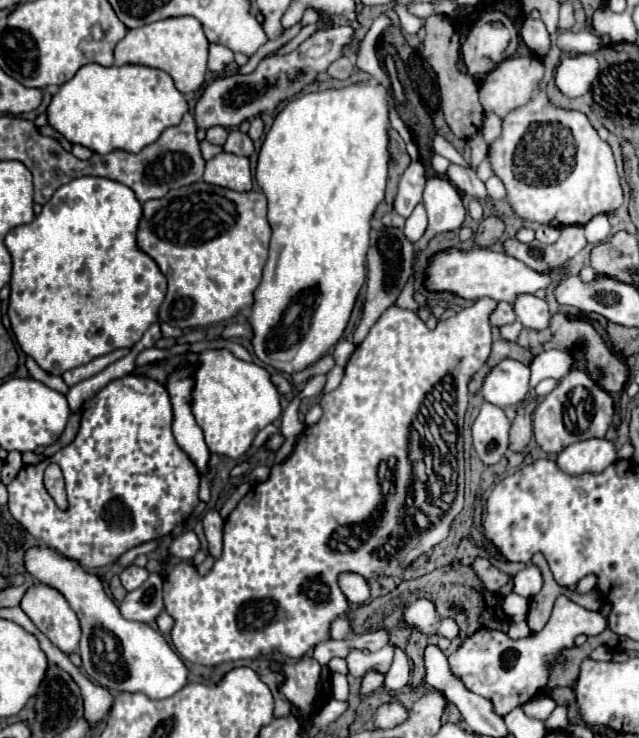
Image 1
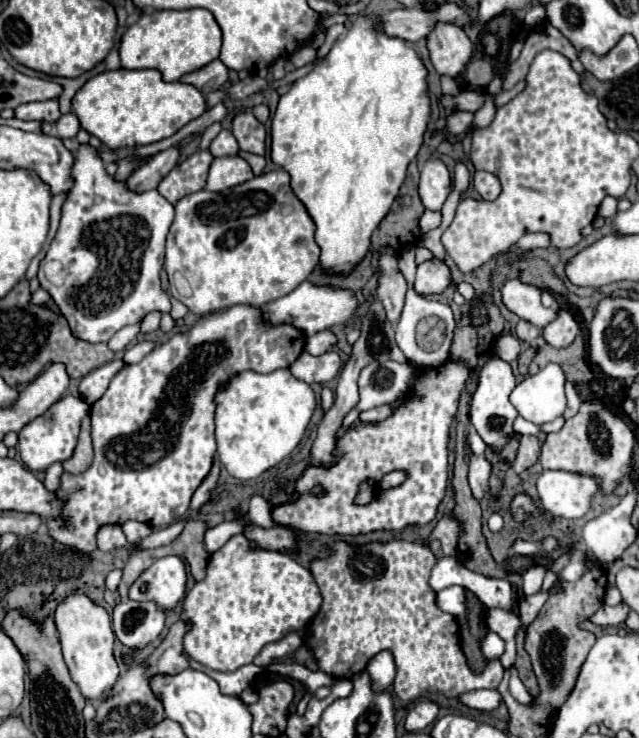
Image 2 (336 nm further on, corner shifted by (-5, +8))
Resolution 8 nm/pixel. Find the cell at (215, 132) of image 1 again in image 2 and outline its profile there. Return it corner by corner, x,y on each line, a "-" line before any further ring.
221,131
213,141
209,151
213,153
213,157
227,157
227,155
239,155
239,145
237,139
233,137
231,131

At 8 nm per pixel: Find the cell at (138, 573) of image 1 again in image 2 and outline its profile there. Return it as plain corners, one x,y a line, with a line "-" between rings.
177,555
157,559
147,571
143,571
129,589
129,599
151,601
163,613
173,611
185,597
187,571
185,561

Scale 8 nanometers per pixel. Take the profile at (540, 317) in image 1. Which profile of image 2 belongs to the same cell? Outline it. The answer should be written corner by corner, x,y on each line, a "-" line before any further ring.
561,311
557,321
553,321
553,325
547,325
545,331
543,331
543,339
557,347
557,349
563,349
563,347
569,347
575,337
579,335
579,325
577,321
573,319
573,315
569,311

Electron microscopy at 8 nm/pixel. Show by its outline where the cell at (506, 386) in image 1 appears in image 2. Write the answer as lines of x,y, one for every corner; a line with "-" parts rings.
549,363
533,377
525,377
511,393
511,403
531,423
543,425
563,415
565,399
565,373
557,363

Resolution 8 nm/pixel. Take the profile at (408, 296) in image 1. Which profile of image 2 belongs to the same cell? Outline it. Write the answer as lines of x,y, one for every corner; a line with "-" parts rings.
437,157
429,159
421,169
419,195
429,211
441,211
447,195
451,193
451,175
445,163

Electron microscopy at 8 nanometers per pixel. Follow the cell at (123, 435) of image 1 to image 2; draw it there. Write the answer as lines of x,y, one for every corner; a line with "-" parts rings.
233,305
229,307
227,311
223,313
211,313
211,315
205,315
201,317
189,331
185,333
177,333
173,335
169,341
161,343
159,347
155,347
149,355
143,357
141,363
135,363
135,365
125,365
117,377
113,377
109,389
105,391
105,395
91,405
91,425
93,425
93,447
95,447
95,459
93,459
93,465
81,473
81,477
73,477
69,473
63,473
61,477
61,489
55,491
57,497
61,497
61,501
65,501
65,513
63,517
73,525
73,531
67,531
63,527
61,521
47,521
47,527
49,527
49,533
55,541
61,541
65,545
71,545
71,547
77,547
79,551
83,553
89,553
89,551
95,551
95,535
99,531
99,527
103,525
123,525
125,521
129,519
135,519
135,521
141,521
141,523
149,523
153,527
165,527
165,525
171,525
173,521
177,521
179,517
185,515
185,511
189,509
189,501
195,493
195,489
203,483
203,479
209,475
211,467
213,467
213,461
215,461
215,453
217,453
217,445
215,445
215,423
213,423
213,417
215,417
215,395
217,395
217,389
225,383
229,383
229,379
237,373
243,373
243,371
257,371
257,373
271,373
271,371
277,371
277,369
287,369
291,367
291,363
301,355
305,347
305,335
289,325
289,323
281,323
281,325
271,325
267,321
263,321
263,311
259,307
251,307
251,305

